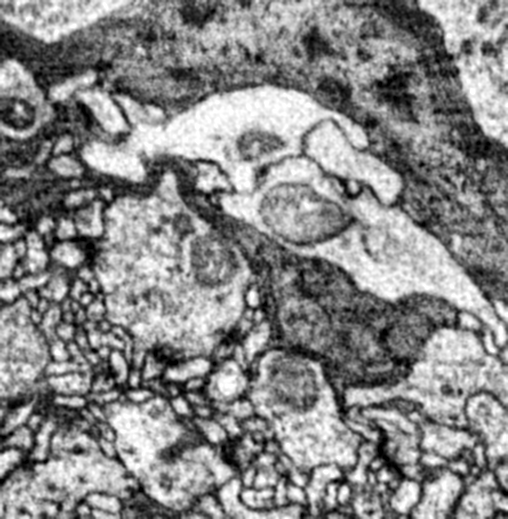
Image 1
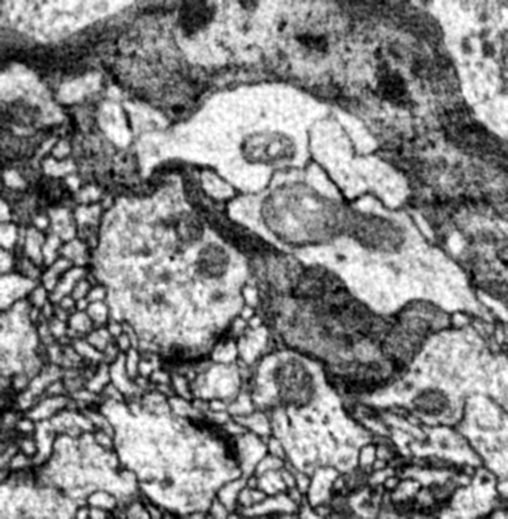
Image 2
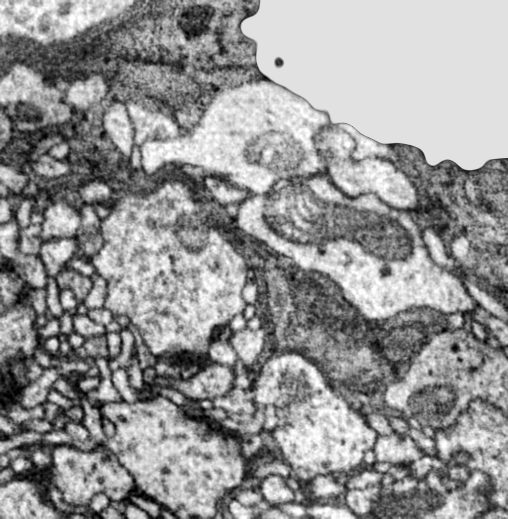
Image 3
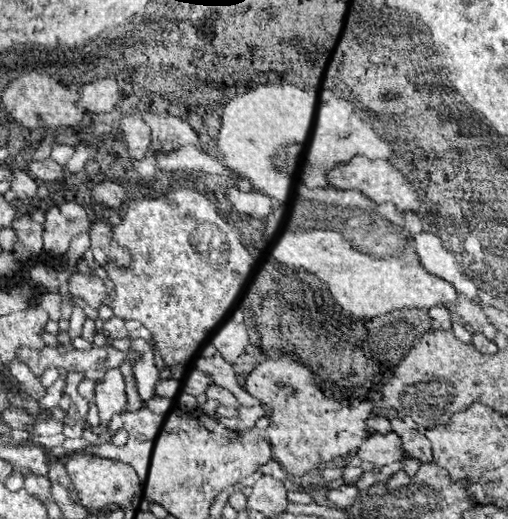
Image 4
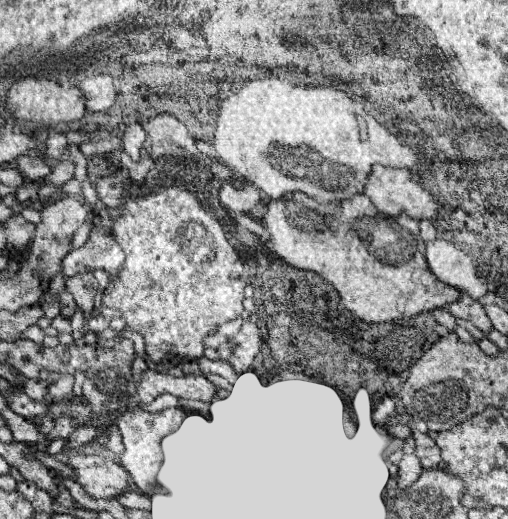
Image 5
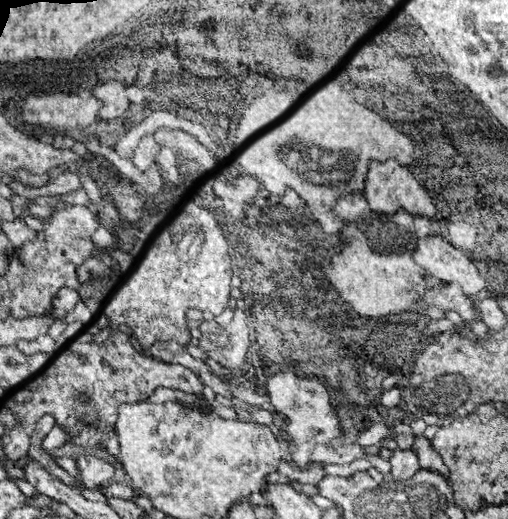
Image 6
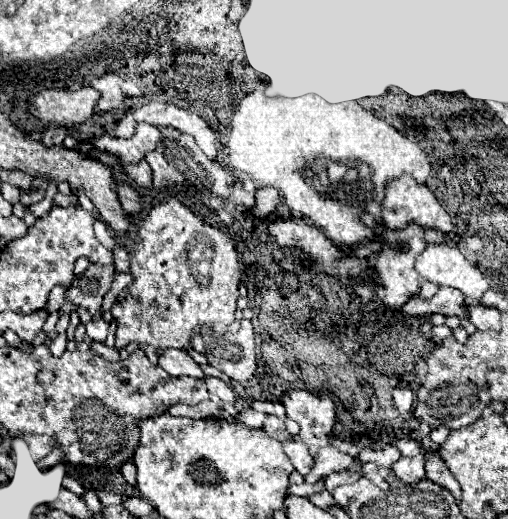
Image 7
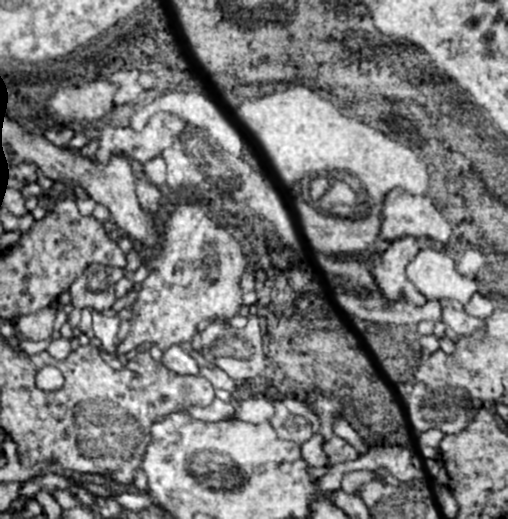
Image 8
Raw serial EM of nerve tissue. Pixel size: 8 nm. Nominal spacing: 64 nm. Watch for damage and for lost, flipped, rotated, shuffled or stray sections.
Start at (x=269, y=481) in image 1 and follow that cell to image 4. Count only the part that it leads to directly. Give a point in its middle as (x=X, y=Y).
(x=269, y=497)

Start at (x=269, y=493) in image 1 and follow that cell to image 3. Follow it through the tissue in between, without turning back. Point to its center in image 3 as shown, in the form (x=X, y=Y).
(x=249, y=499)

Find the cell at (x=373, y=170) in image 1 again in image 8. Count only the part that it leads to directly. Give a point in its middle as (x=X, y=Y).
(x=404, y=217)

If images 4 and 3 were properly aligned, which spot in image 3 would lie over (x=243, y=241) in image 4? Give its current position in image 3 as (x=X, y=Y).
(x=226, y=234)

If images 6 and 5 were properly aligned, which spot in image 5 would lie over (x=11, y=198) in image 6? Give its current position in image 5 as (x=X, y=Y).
(x=7, y=194)

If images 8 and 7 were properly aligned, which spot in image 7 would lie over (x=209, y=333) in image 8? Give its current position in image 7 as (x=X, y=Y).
(x=202, y=337)

